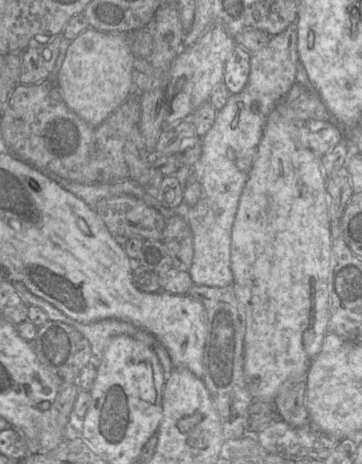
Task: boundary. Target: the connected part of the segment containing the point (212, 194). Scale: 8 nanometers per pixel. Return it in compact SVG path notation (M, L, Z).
M295 20L283 32L271 36L263 49L250 53L250 74L246 86L240 93L229 96L225 106L217 112L213 126L201 138L202 153L193 166L193 172L202 186L203 196L208 201L208 212L204 217L198 216L193 207L184 202L175 208L162 206L156 198L156 193L131 179L116 183L82 184L47 170L39 171L82 199L91 208L96 207L103 199L129 195L143 200L147 205L158 210L165 219L172 216L182 217L189 224L193 235L194 257L188 270L193 284L210 287L232 285L234 282L231 270L233 223L267 119L296 82L299 64L297 34L298 26Z

